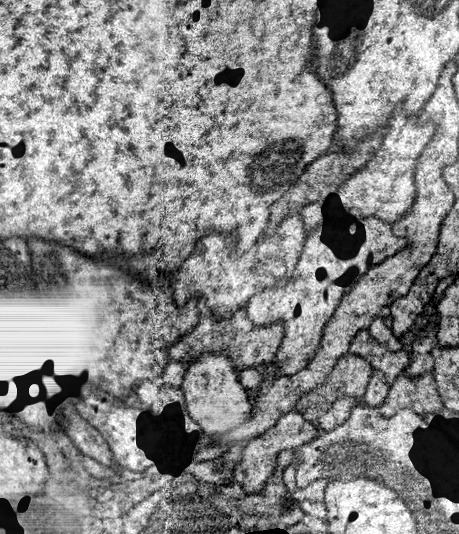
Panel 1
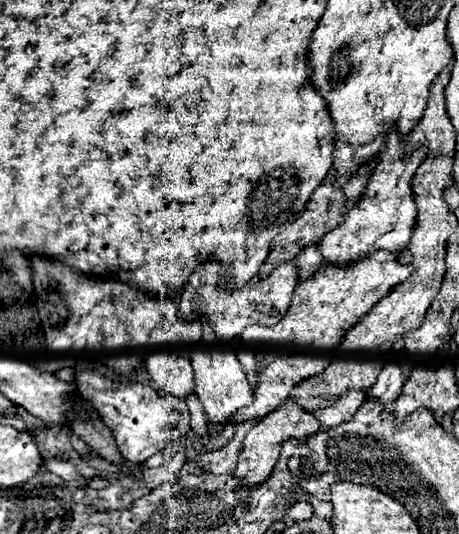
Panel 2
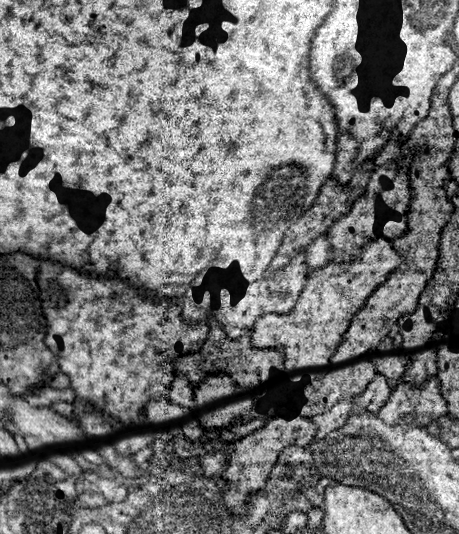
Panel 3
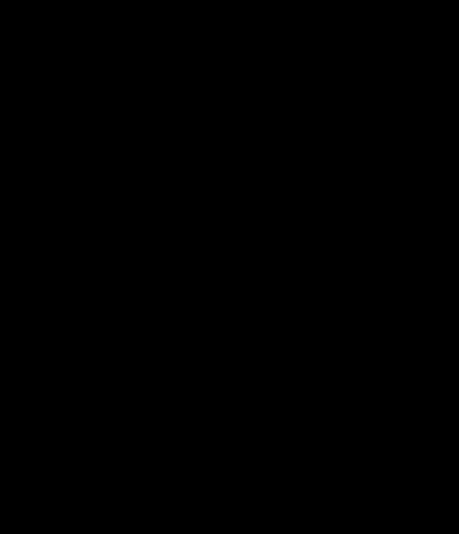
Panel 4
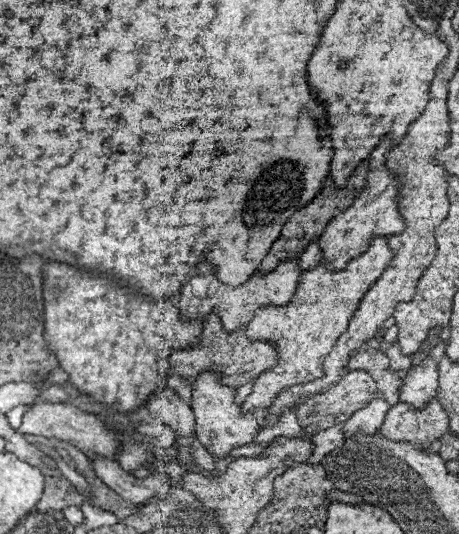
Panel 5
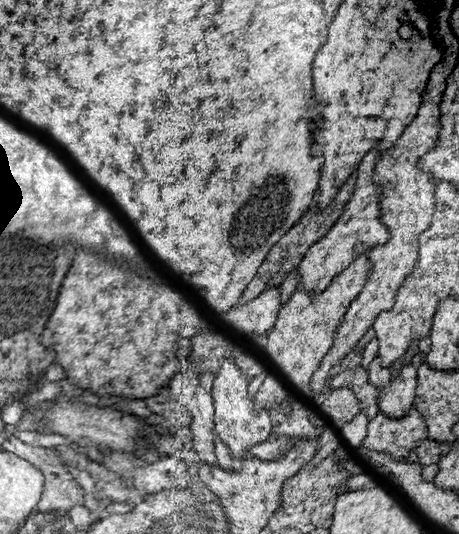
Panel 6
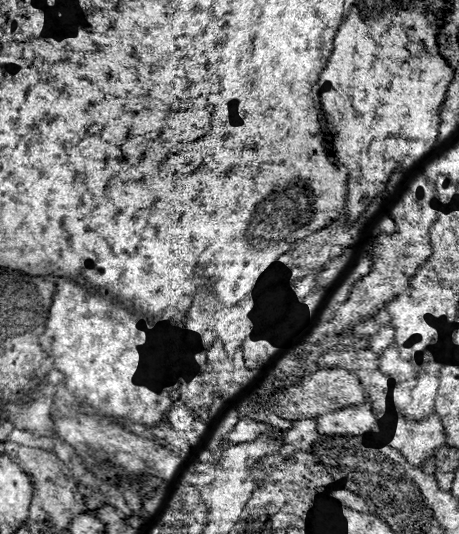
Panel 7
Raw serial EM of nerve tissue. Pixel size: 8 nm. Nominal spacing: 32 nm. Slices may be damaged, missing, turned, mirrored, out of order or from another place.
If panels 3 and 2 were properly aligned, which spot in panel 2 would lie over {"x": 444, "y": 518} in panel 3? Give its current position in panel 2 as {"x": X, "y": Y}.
{"x": 458, "y": 525}

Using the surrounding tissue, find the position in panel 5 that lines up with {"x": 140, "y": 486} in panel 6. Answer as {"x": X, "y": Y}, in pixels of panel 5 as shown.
{"x": 129, "y": 501}

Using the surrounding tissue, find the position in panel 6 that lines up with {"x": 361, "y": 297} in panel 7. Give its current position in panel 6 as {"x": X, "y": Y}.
{"x": 355, "y": 317}

